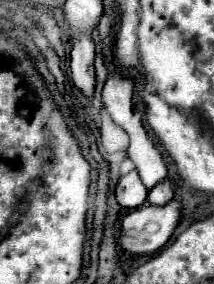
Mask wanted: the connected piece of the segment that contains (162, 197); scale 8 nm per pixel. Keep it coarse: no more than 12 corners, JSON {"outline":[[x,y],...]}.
{"outline":[[172,179],[152,187],[148,201],[164,205],[174,197]]}

